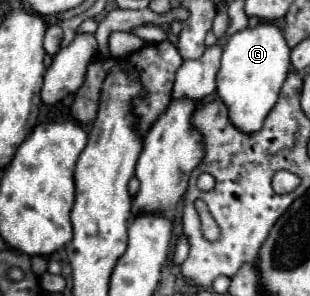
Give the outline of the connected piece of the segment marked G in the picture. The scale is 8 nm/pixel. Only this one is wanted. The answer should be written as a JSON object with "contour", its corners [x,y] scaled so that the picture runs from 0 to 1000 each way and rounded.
{"contour":[[[839,74],[819,95],[755,108],[723,155],[716,223],[703,236],[703,324],[735,358],[735,392],[748,419],[761,419],[761,432],[774,432],[781,446],[832,446],[845,432],[852,399],[884,365],[929,243],[935,243],[935,155],[923,149],[910,101],[884,74]]]}

